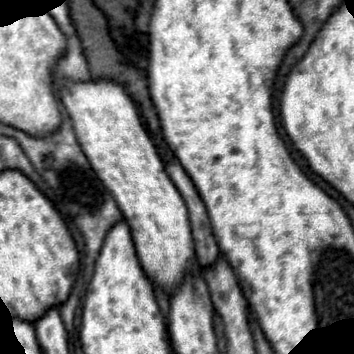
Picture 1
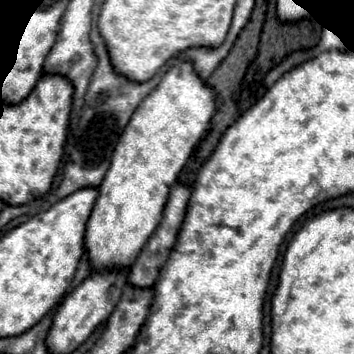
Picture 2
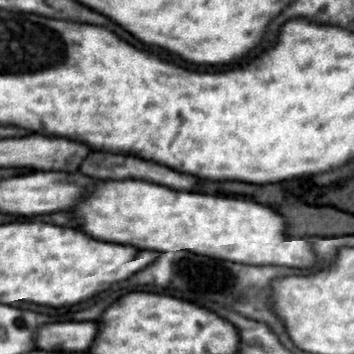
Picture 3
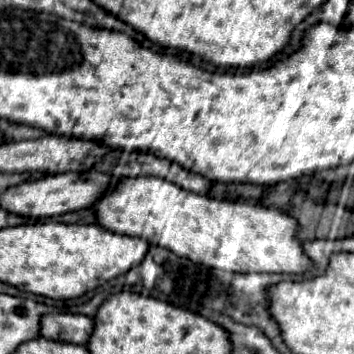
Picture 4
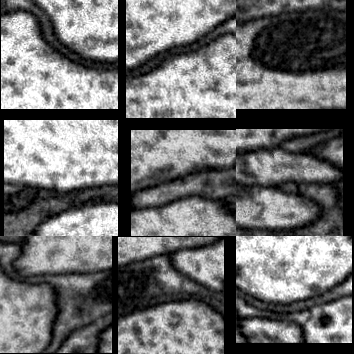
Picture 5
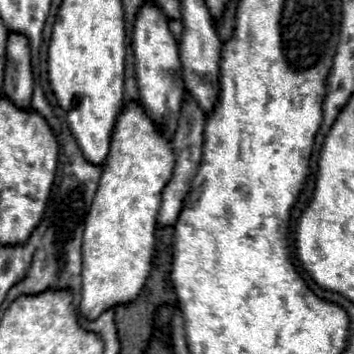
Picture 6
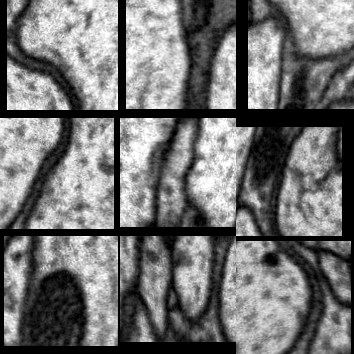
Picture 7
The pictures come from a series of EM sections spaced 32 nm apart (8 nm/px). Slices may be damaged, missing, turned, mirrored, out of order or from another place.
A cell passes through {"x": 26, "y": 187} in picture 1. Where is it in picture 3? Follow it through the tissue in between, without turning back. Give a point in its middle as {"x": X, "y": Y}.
{"x": 146, "y": 343}

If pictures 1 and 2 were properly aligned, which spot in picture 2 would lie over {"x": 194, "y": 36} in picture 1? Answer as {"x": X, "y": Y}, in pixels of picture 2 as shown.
{"x": 301, "y": 122}

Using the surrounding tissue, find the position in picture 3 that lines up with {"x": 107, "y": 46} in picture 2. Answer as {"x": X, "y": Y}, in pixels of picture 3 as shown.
{"x": 282, "y": 327}

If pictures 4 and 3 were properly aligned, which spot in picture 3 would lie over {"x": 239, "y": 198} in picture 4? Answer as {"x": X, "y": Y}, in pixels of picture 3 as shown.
{"x": 233, "y": 194}

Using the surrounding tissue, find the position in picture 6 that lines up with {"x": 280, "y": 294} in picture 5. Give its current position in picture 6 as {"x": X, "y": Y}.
{"x": 56, "y": 51}

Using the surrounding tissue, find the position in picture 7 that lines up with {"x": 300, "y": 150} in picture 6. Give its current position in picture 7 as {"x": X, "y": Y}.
{"x": 49, "y": 200}

